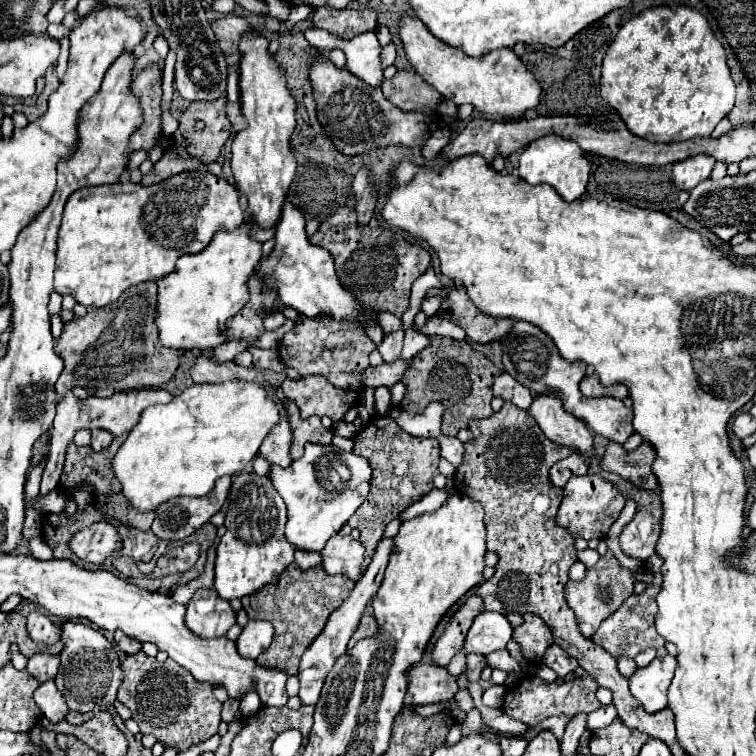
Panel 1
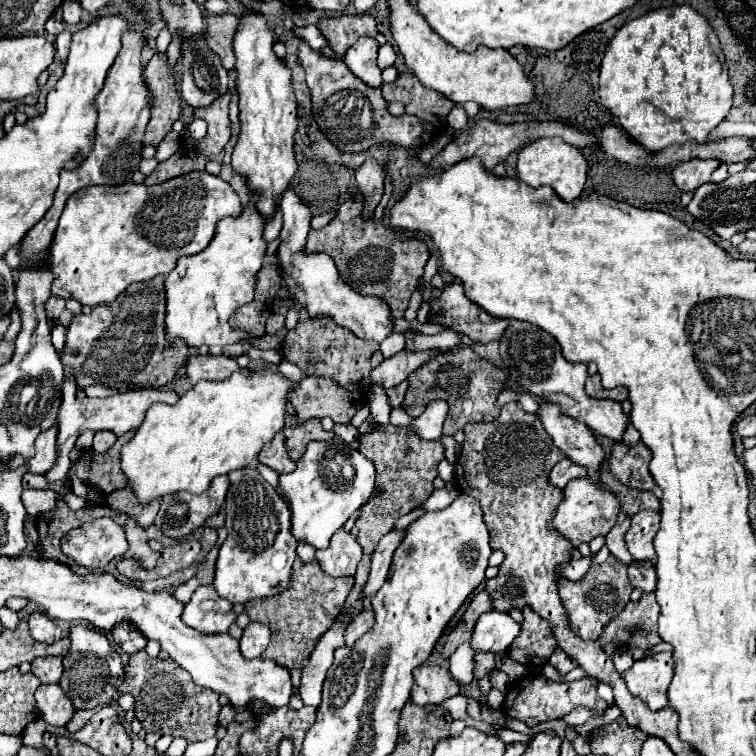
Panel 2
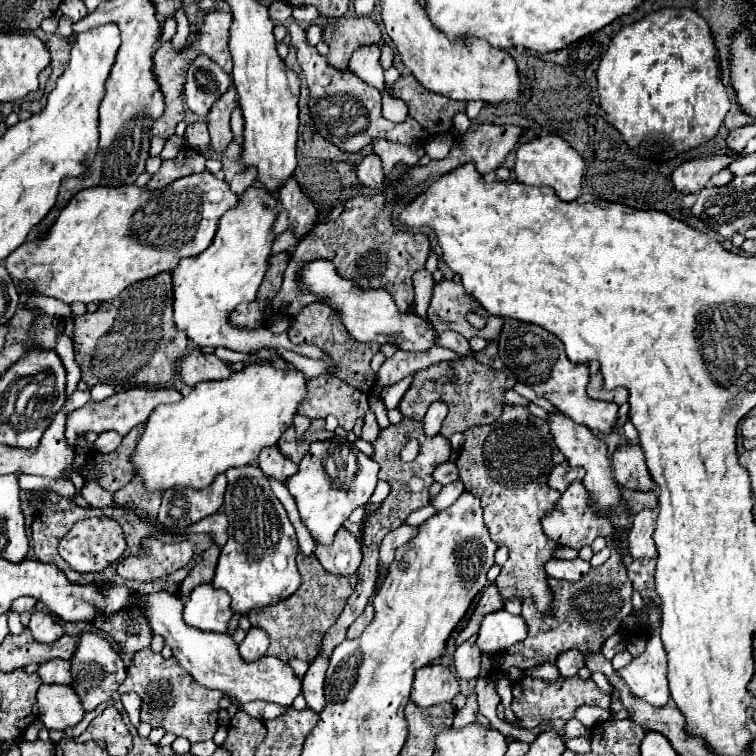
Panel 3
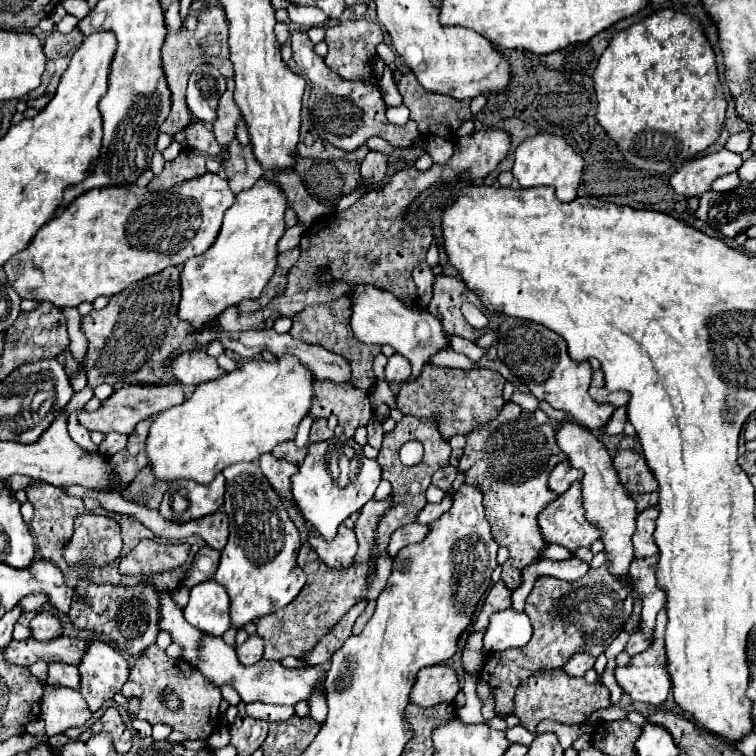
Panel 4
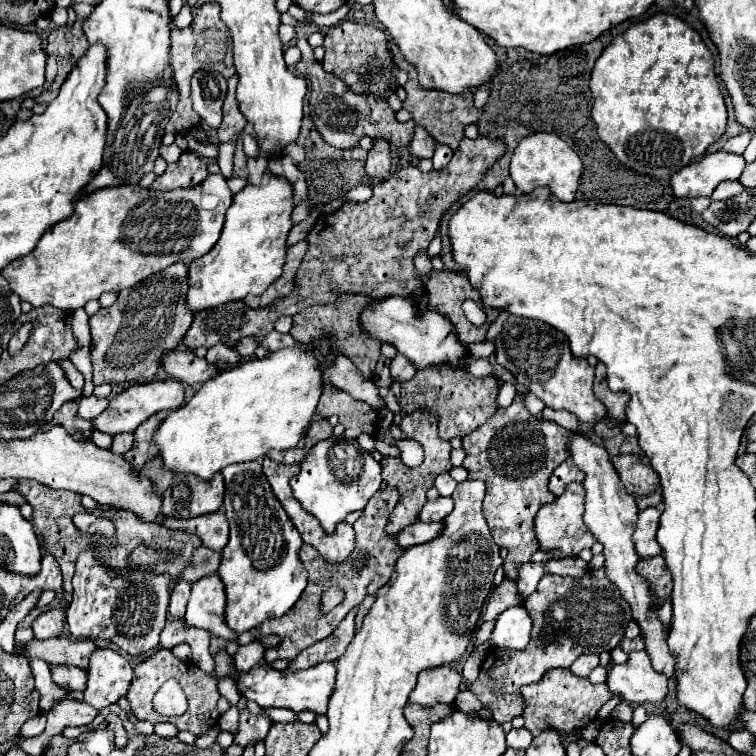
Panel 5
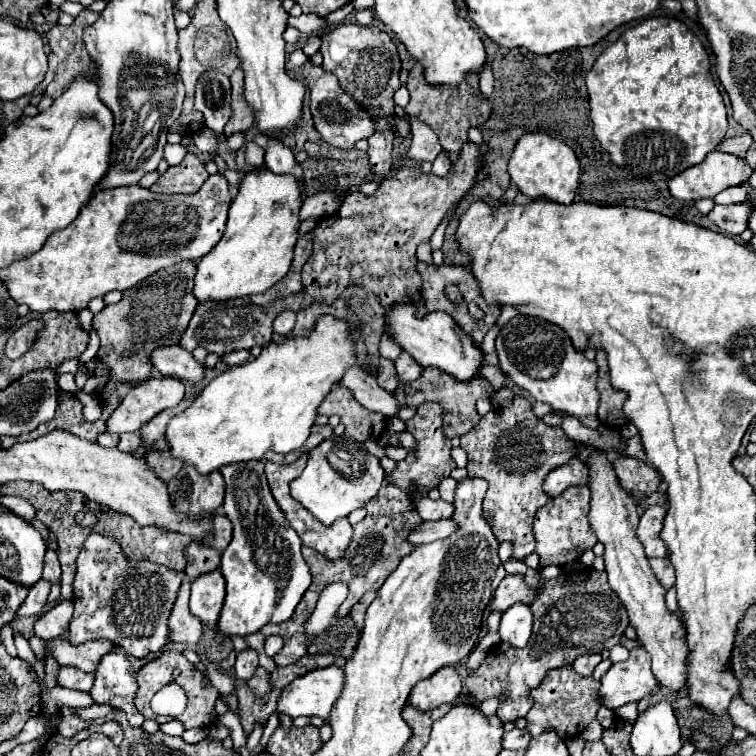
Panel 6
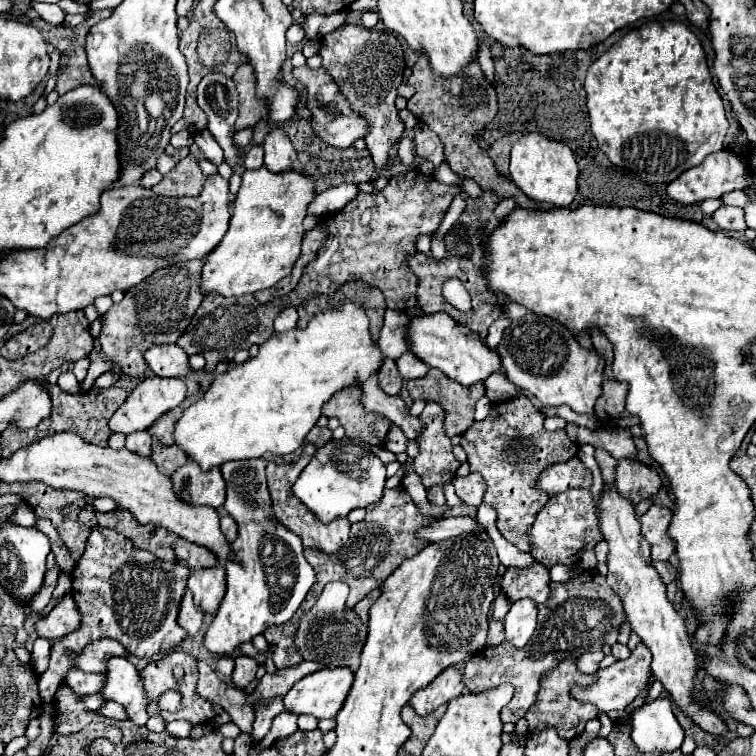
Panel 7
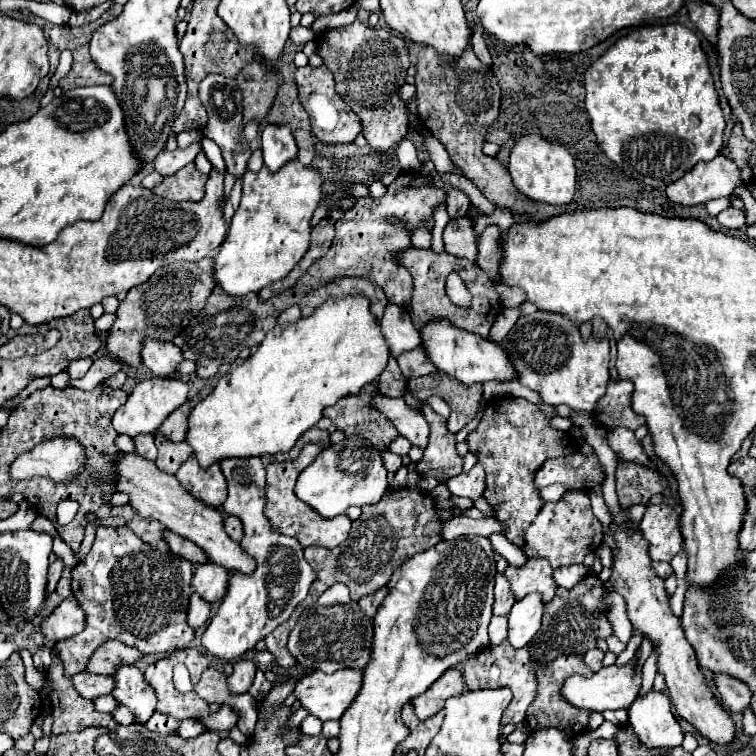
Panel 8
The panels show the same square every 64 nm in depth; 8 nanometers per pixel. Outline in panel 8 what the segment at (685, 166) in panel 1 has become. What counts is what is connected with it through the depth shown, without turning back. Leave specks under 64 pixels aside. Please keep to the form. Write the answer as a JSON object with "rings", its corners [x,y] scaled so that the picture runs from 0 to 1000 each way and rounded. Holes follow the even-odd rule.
{"rings":[[[950,204],[937,214],[921,217],[921,222],[910,225],[899,238],[884,243],[881,257],[889,267],[918,272],[944,262],[966,259],[971,249],[981,246],[979,222],[971,212]]]}

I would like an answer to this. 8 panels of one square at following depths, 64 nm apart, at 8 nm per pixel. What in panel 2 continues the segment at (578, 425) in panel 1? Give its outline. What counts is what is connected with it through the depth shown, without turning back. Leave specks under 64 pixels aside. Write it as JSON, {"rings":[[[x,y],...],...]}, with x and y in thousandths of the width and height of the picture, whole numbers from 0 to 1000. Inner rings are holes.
{"rings":[[[717,532],[709,548],[717,556],[717,563],[725,571],[725,577],[733,582],[733,587],[743,598],[749,598],[749,603],[757,606],[762,614],[775,616],[780,635],[794,638],[791,619],[799,608],[799,595],[788,585],[786,574],[765,556],[749,550],[733,532]]]}

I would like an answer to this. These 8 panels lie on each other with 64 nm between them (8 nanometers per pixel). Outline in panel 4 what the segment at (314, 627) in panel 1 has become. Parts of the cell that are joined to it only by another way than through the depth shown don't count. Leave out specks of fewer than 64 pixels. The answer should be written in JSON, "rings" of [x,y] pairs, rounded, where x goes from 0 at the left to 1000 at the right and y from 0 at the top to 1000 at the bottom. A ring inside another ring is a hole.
{"rings":[[[516,656],[505,664],[489,661],[479,675],[476,675],[476,685],[471,688],[468,704],[471,712],[476,717],[476,728],[471,733],[471,746],[466,751],[455,751],[455,754],[439,754],[431,751],[423,738],[418,735],[418,730],[402,720],[394,730],[394,746],[397,751],[405,757],[407,767],[402,772],[402,778],[397,780],[397,786],[392,788],[392,794],[386,794],[381,802],[376,802],[370,810],[360,810],[352,812],[347,817],[341,817],[336,825],[341,831],[341,839],[349,844],[352,849],[352,860],[349,860],[349,870],[352,873],[376,873],[378,868],[392,868],[392,870],[402,870],[421,849],[429,839],[434,839],[434,833],[455,815],[455,810],[471,799],[474,794],[497,794],[500,786],[505,783],[516,754],[519,754],[519,738],[511,730],[497,733],[497,765],[492,772],[484,772],[484,751],[487,751],[487,738],[492,733],[492,720],[495,720],[495,701],[497,693],[503,688],[503,683],[513,675],[516,669]]]}

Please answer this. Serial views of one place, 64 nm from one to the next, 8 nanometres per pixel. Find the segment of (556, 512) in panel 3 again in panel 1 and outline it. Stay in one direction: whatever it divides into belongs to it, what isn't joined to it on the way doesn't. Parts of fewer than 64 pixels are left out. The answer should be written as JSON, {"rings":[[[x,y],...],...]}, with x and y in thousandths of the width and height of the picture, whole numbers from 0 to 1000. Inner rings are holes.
{"rings":[[[791,627],[757,630],[746,643],[746,659],[735,688],[741,696],[751,698],[759,709],[770,709],[772,714],[799,712],[823,672],[825,672],[825,656],[810,638],[794,632]]]}

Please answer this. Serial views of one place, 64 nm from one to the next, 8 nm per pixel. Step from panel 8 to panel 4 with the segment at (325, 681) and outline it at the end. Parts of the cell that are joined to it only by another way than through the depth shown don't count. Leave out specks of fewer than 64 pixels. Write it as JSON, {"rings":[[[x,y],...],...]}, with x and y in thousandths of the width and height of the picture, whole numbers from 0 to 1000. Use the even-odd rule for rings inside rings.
{"rings":[[[212,783],[209,794],[212,794],[209,831],[222,836],[228,841],[230,852],[241,854],[241,873],[246,878],[251,878],[257,886],[262,886],[270,897],[275,897],[283,907],[288,907],[288,910],[294,910],[296,905],[307,907],[317,918],[323,931],[349,929],[349,931],[384,931],[384,934],[389,934],[397,926],[407,926],[413,910],[418,910],[418,905],[423,905],[429,899],[434,878],[413,881],[405,886],[392,886],[392,884],[376,884],[365,873],[349,873],[347,870],[344,876],[339,876],[333,881],[323,881],[323,878],[317,878],[310,854],[299,852],[296,844],[270,839],[270,836],[259,833],[257,828],[251,828],[243,820],[242,807],[228,794],[228,788],[222,783]]]}

